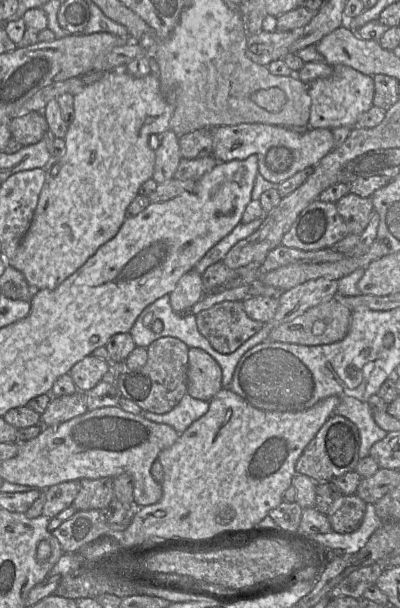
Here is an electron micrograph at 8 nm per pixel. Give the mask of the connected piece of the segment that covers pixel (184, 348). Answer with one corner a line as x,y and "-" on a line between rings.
166,336
153,341
146,349
146,363
138,369
121,373
118,387
122,397
133,401
144,411
164,414
187,393
189,347
178,338

